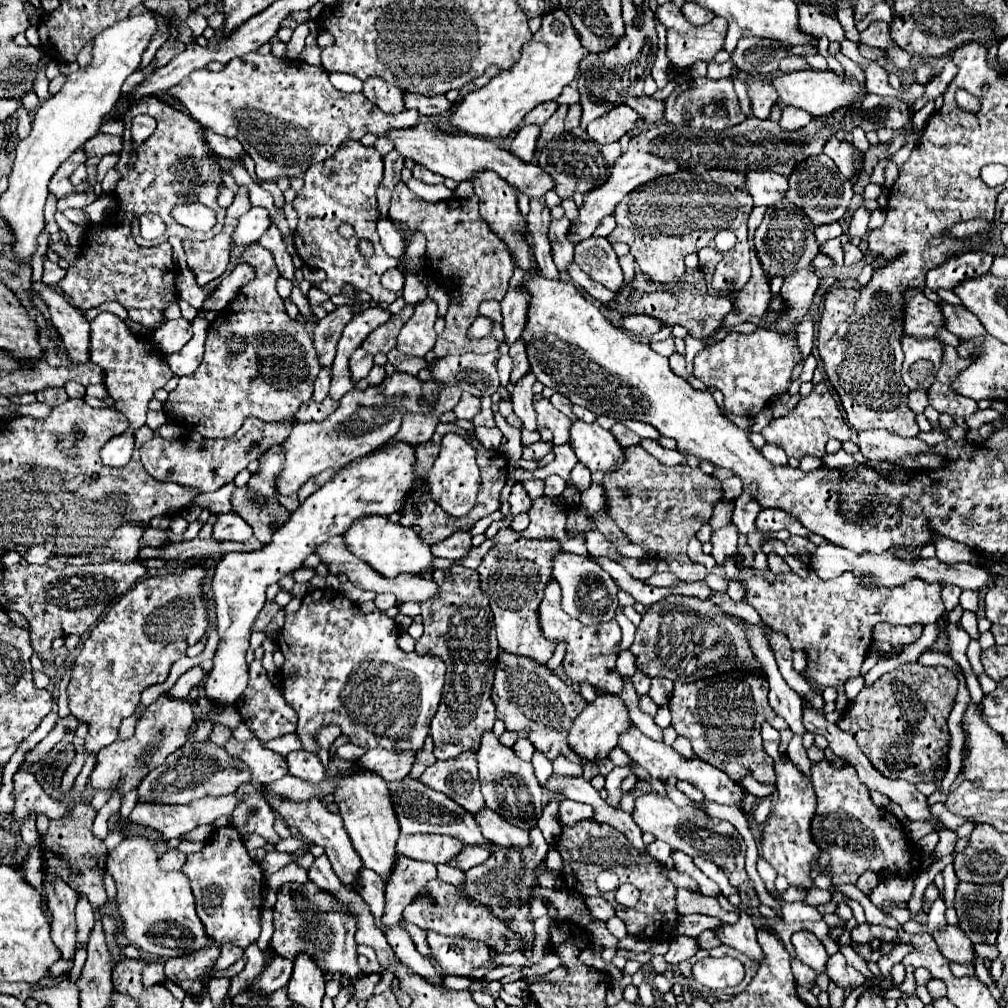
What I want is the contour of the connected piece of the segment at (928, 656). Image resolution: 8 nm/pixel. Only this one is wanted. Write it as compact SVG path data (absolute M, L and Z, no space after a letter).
M923 652L921 656L919 656L919 660L917 660L917 664L923 664L923 666L947 666L947 668L951 668L953 672L957 672L957 664L953 664L953 658L949 658L947 654L941 654L941 652Z

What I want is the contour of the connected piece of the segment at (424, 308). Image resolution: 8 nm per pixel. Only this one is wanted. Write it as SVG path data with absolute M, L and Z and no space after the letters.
M431 298L415 306L415 314L403 324L397 336L397 350L407 356L425 358L427 352L433 350L437 340L437 332L433 330L435 318L437 318L437 304Z

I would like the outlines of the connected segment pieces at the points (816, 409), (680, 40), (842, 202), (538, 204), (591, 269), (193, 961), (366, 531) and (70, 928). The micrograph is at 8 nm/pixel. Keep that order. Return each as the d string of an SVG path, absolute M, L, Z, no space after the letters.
M819 382L819 384L813 386L809 396L805 396L797 402L797 406L791 410L791 414L773 420L769 426L763 428L761 434L769 444L781 446L787 456L793 456L793 458L801 460L803 456L823 458L827 454L825 452L827 440L835 438L839 442L845 442L845 440L851 438L851 428L849 428L847 420L843 418L843 414L839 412L839 404L835 402L827 384Z
M673 2L659 6L655 16L667 28L667 56L671 60L671 66L675 66L675 68L689 68L697 60L709 62L723 46L723 40L725 40L725 34L727 34L727 20L721 18L721 16L713 18L707 26L693 26L685 20L683 12Z
M825 154L813 156L813 160L805 160L803 166L797 166L789 176L789 190L785 192L785 200L793 202L809 218L813 218L813 224L829 224L841 220L849 206L851 196L853 196L851 184L847 182L847 178L843 178L843 174L839 174L835 162L831 162L831 158Z
M537 198L531 200L531 210L527 214L527 222L529 222L529 236L531 236L531 244L535 248L535 258L537 258L537 266L541 270L541 274L549 280L559 280L559 270L553 264L553 256L551 256L551 244L547 240L547 228L549 228L549 206L545 204L545 198Z
M587 238L575 246L575 264L611 292L623 288L623 270L607 238Z
M211 946L195 954L171 958L165 962L165 972L171 982L181 986L187 994L199 994L201 986L209 980L209 972L219 956L219 948Z
M369 516L355 522L355 526L351 526L351 530L347 530L343 538L347 542L347 548L357 558L367 562L385 578L397 578L399 574L421 576L425 570L431 568L431 562L435 560L431 546L423 542L423 538L415 530L405 528L401 524L393 524L385 516Z
M43 874L43 890L47 894L47 904L53 914L51 938L59 946L63 960L73 958L75 954L75 904L79 894L61 878Z

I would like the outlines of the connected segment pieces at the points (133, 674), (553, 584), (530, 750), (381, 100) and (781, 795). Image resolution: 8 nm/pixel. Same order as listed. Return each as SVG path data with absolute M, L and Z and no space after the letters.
M207 562L185 568L181 574L147 576L123 594L105 618L91 628L67 688L71 714L89 726L89 734L85 738L87 752L75 754L59 786L61 792L71 790L89 754L99 752L117 740L119 724L123 718L135 714L141 692L147 686L165 682L171 666L179 658L185 658L187 648L203 638L209 626L207 600L203 598L201 582L205 576Z
M551 578L545 586L545 594L539 604L539 624L541 624L541 632L547 640L551 640L555 644L565 642L567 652L563 658L563 670L565 670L565 676L573 684L587 682L599 690L605 690L605 692L621 692L623 690L623 680L621 680L621 674L617 672L617 666L615 666L617 648L621 642L621 628L619 628L617 620L599 622L593 626L583 626L579 620L571 618L567 612L563 612L561 586L555 578Z
M519 738L519 742L515 742L515 752L525 760L525 762L531 762L533 754L535 754L535 746L527 740L527 738Z
M377 76L363 80L363 94L371 102L375 102L383 112L397 114L403 110L403 90L399 90L399 86L385 82Z
M763 722L763 748L765 752L775 760L775 774L777 774L777 804L771 812L771 818L767 818L763 826L763 850L761 858L765 858L779 874L783 874L791 886L801 886L801 888L813 888L813 880L809 878L809 864L815 854L821 854L821 850L815 846L811 834L809 834L809 824L815 814L815 792L811 778L807 778L787 754L779 752L779 732Z

